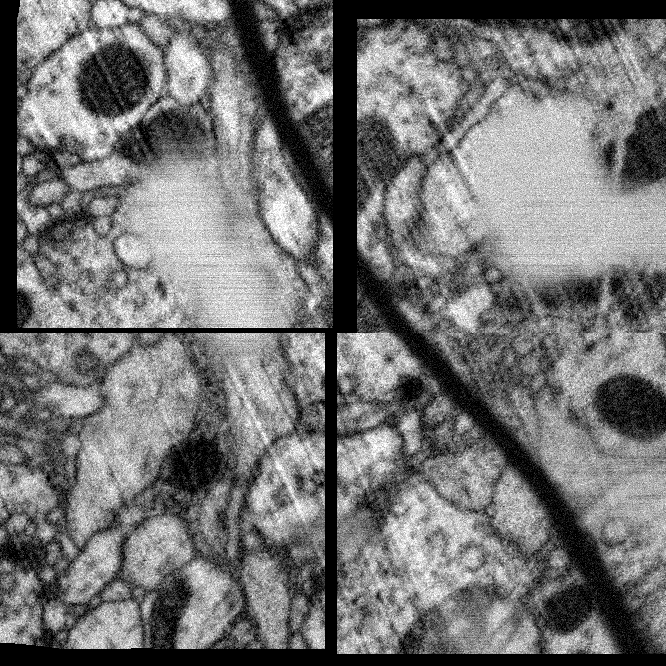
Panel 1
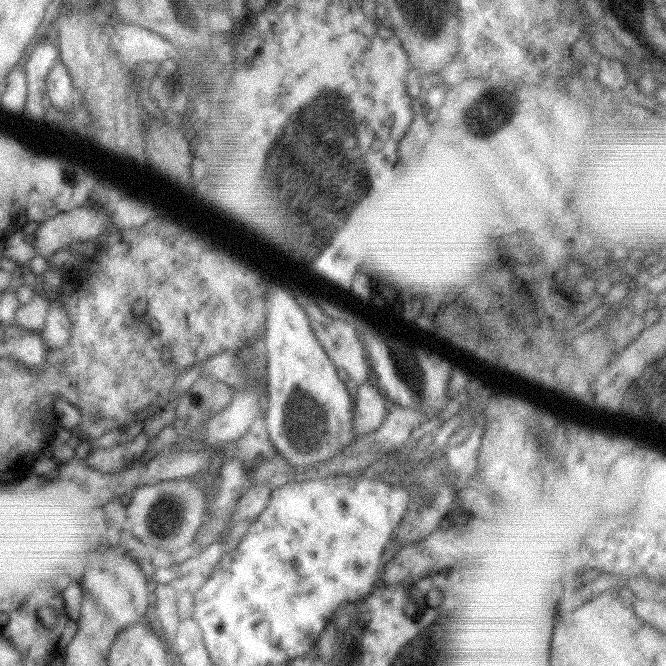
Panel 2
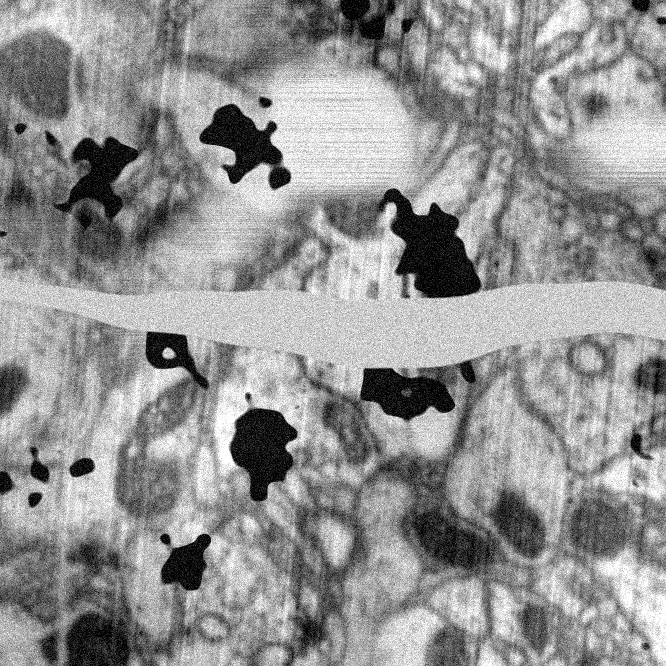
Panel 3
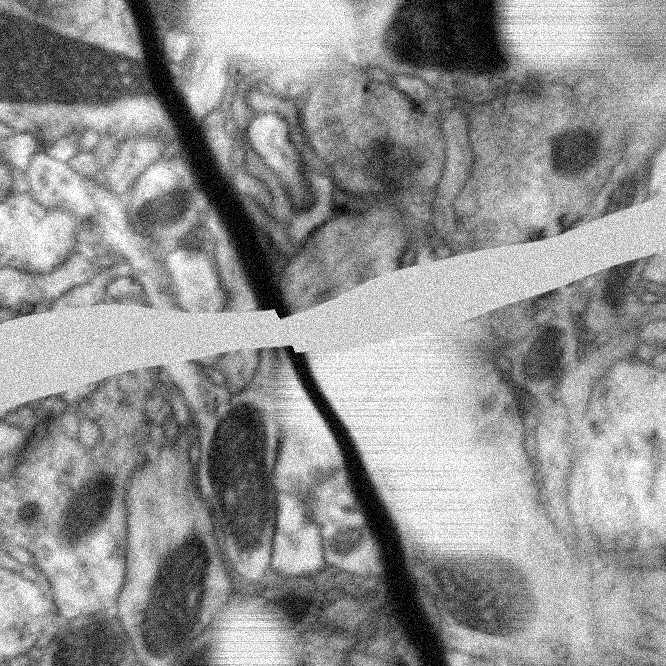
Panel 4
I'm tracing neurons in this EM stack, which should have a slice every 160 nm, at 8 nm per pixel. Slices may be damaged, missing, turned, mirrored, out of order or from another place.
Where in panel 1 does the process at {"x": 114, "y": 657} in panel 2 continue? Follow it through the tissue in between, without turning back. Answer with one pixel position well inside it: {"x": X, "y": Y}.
{"x": 158, "y": 545}

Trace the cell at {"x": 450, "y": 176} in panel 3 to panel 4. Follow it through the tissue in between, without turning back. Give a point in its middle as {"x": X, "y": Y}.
{"x": 191, "y": 281}

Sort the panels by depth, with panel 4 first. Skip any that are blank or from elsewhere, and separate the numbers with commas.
4, 3, 1, 2

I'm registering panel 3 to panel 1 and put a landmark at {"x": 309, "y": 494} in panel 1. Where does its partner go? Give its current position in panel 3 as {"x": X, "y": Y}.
{"x": 328, "y": 552}

